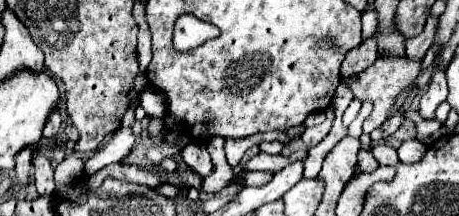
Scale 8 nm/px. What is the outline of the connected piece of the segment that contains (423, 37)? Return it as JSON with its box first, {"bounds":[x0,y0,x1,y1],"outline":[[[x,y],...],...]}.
{"bounds":[406,17,436,61],"outline":[[[428,17],[426,25],[424,25],[424,31],[412,39],[406,41],[406,57],[410,61],[422,61],[426,51],[430,49],[432,45],[432,39],[434,39],[434,25],[436,25],[436,19],[434,17]]]}

